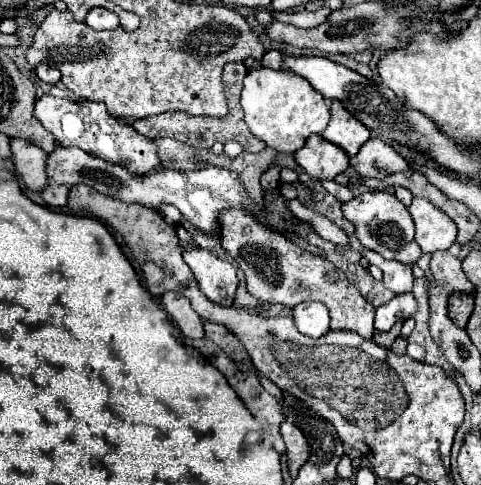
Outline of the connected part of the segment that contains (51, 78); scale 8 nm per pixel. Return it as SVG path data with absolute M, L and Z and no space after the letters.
M48 64L36 66L36 74L38 74L38 78L40 78L42 82L46 82L46 84L56 84L56 82L60 80L60 72L58 72L56 68L48 66Z

